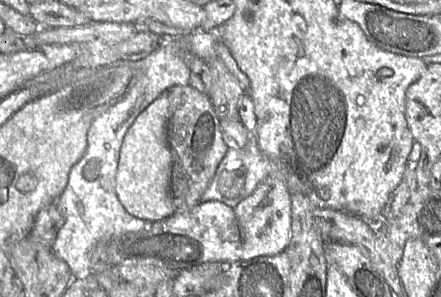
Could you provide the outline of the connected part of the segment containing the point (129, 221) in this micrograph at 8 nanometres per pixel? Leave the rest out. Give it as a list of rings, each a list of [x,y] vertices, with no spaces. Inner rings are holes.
[[[162,35],[160,46],[138,61],[119,61],[133,72],[127,92],[105,112],[96,117],[87,134],[87,148],[83,157],[72,167],[66,188],[55,201],[64,217],[64,224],[51,246],[53,253],[70,268],[74,278],[85,277],[91,272],[91,253],[101,241],[138,233],[150,223],[130,215],[116,193],[116,173],[124,136],[137,116],[166,90],[173,86],[186,86],[190,82],[190,70],[186,54],[193,54],[183,37]]]

